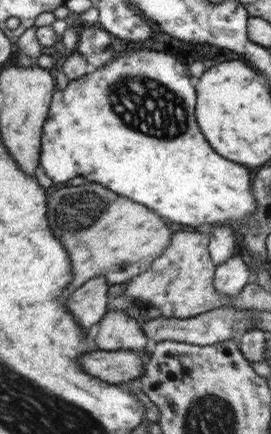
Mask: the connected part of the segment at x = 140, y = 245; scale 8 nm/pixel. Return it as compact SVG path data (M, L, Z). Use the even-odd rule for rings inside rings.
M87 181L50 192L49 223L53 223L55 236L65 245L71 261L73 285L65 293L75 291L93 276L103 276L109 286L125 283L148 269L173 237L173 222L165 223L156 211ZM69 223L73 223L71 229Z

